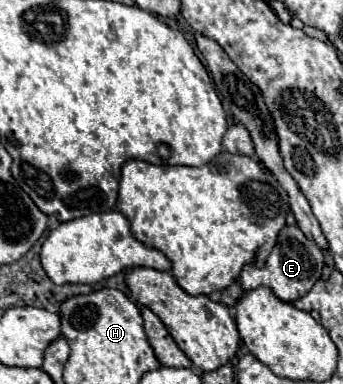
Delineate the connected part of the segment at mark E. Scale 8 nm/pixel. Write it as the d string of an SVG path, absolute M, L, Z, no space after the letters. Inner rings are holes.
M285 225L279 231L275 247L269 251L265 265L261 269L257 269L255 263L249 263L243 267L241 285L245 291L257 289L261 285L271 287L279 299L293 303L295 299L299 299L301 295L305 295L313 287L313 283L321 277L321 271L323 271L323 253L317 247L317 243L307 239L303 235L303 231L299 229L299 225Z

